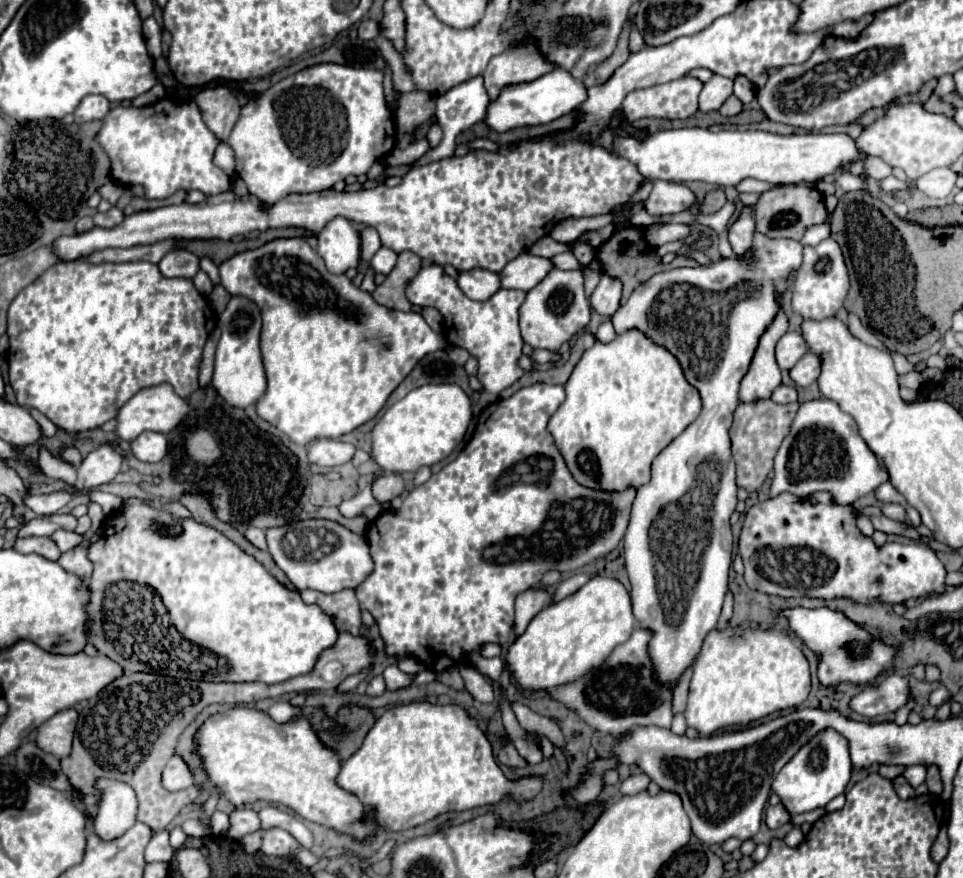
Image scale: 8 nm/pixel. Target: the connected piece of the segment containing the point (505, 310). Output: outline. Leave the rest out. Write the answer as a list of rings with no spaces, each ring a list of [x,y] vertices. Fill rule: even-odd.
[[[438,264],[422,266],[416,278],[406,288],[406,298],[416,306],[432,306],[444,316],[444,334],[450,344],[460,346],[478,360],[478,380],[482,382],[482,400],[496,402],[498,394],[514,384],[524,370],[518,366],[522,356],[524,340],[518,328],[518,308],[524,302],[526,292],[522,290],[498,290],[490,300],[476,302],[470,300],[458,286],[454,278],[444,274]]]

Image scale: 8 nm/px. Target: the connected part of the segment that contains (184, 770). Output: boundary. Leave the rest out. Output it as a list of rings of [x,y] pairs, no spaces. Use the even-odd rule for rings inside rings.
[[[176,754],[176,756],[170,758],[170,762],[166,764],[164,774],[162,774],[162,784],[170,792],[184,790],[184,788],[194,784],[194,776],[190,772],[190,766],[182,760],[182,756]]]

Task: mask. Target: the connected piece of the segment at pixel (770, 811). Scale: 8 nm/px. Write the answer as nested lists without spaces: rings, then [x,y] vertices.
[[[778,804],[778,806],[768,806],[768,808],[766,808],[766,826],[768,826],[770,830],[780,828],[780,826],[786,824],[786,822],[788,822],[788,812],[786,812],[786,808],[784,808],[782,804]]]

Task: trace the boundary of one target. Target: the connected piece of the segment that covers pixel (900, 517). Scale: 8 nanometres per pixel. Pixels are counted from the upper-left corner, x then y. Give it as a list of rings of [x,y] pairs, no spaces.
[[[884,504],[882,510],[884,510],[884,514],[886,514],[888,518],[892,518],[892,520],[896,520],[896,522],[902,522],[902,524],[908,522],[902,504]]]

